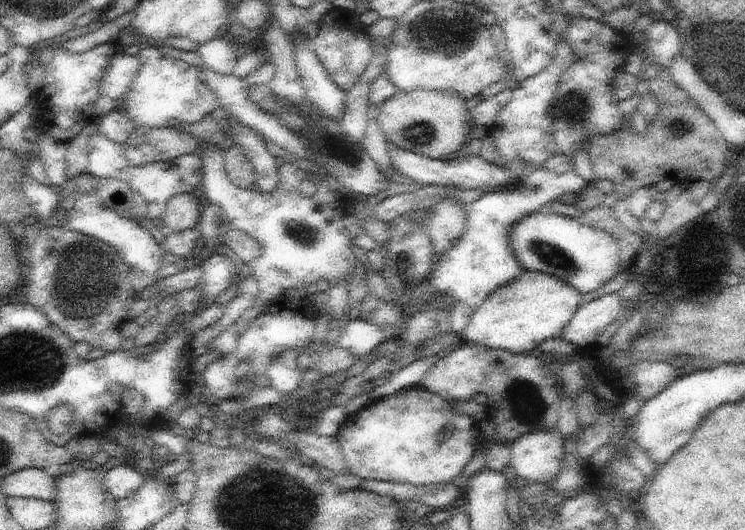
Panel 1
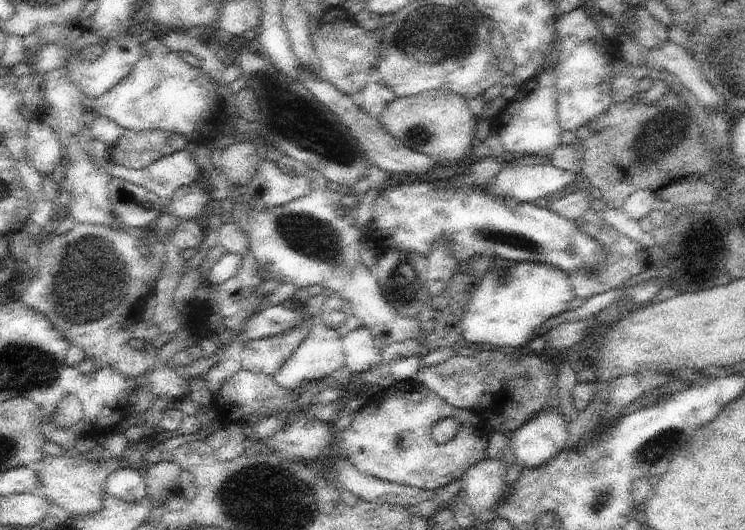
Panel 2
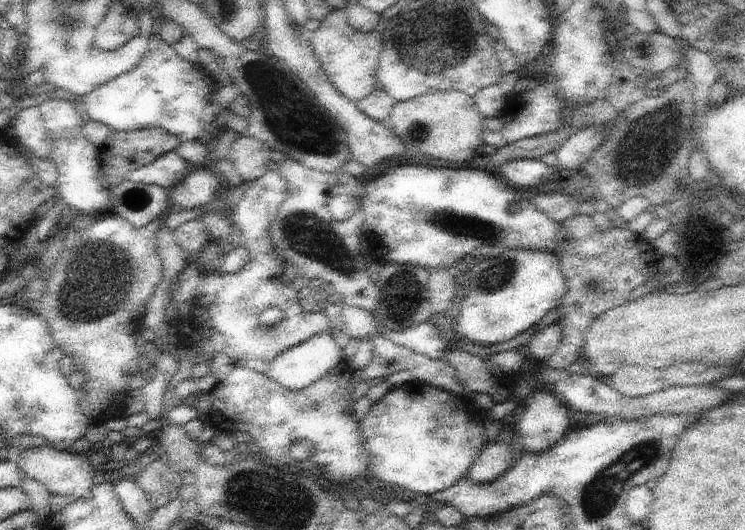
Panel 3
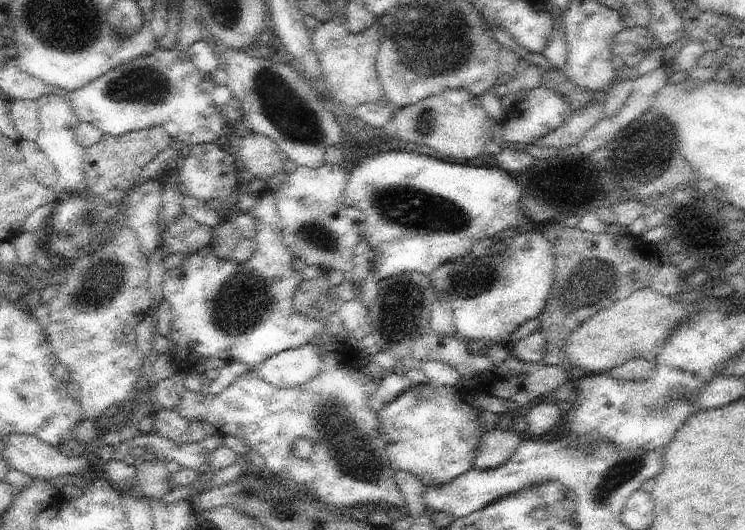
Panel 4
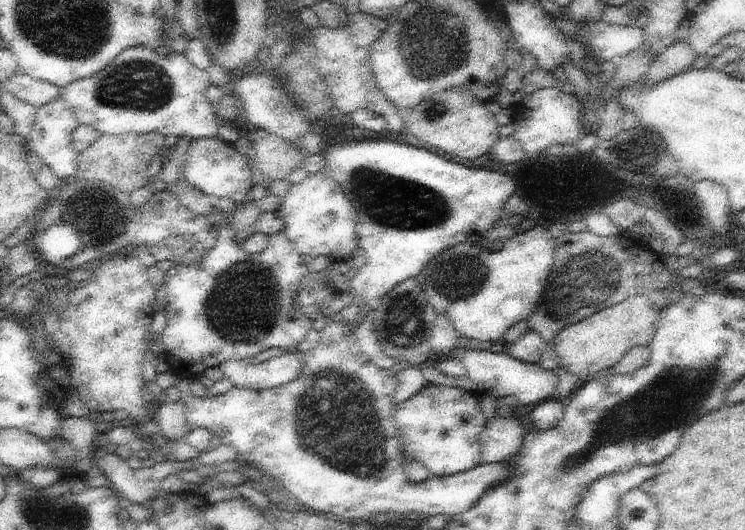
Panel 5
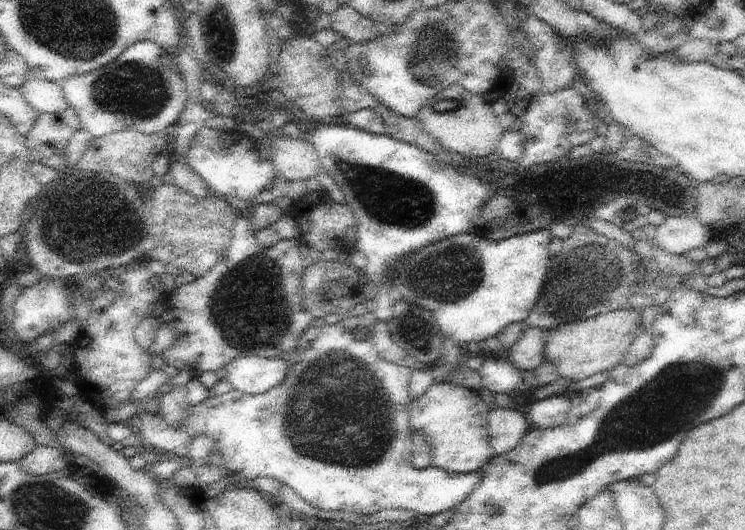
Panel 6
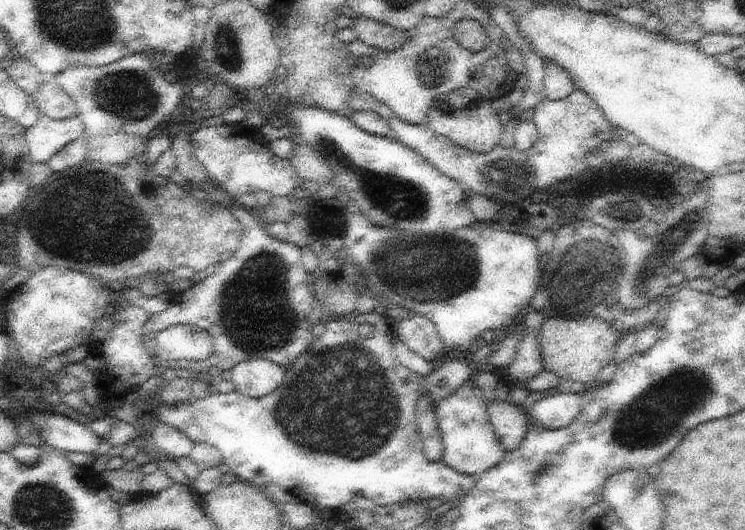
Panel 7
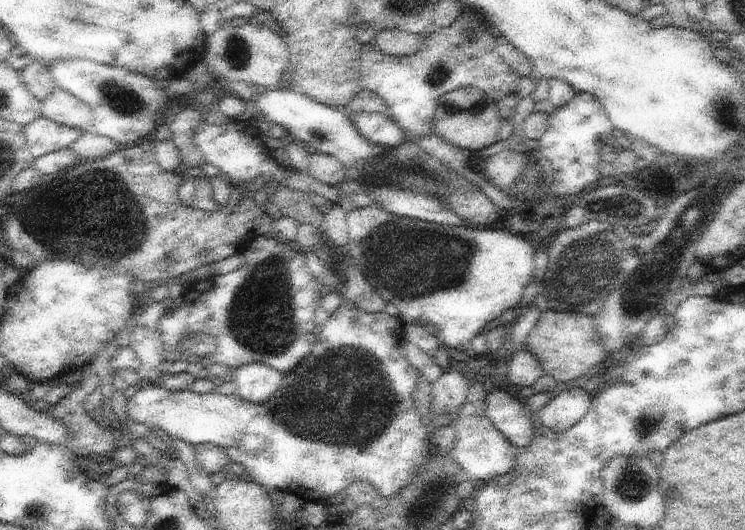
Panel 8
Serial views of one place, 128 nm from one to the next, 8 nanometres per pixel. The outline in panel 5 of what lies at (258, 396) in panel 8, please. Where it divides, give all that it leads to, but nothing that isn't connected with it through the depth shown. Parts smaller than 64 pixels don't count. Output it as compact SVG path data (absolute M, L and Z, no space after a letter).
M292 350L291 354L282 354L261 363L227 360L219 368L225 374L225 379L229 380L234 387L246 386L256 390L275 389L291 380L297 378L302 373L302 354L297 350Z

